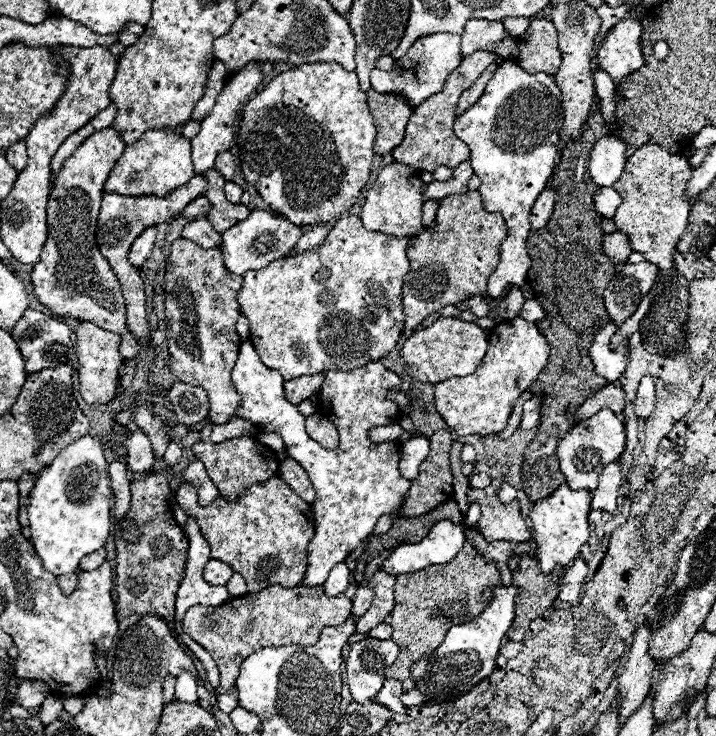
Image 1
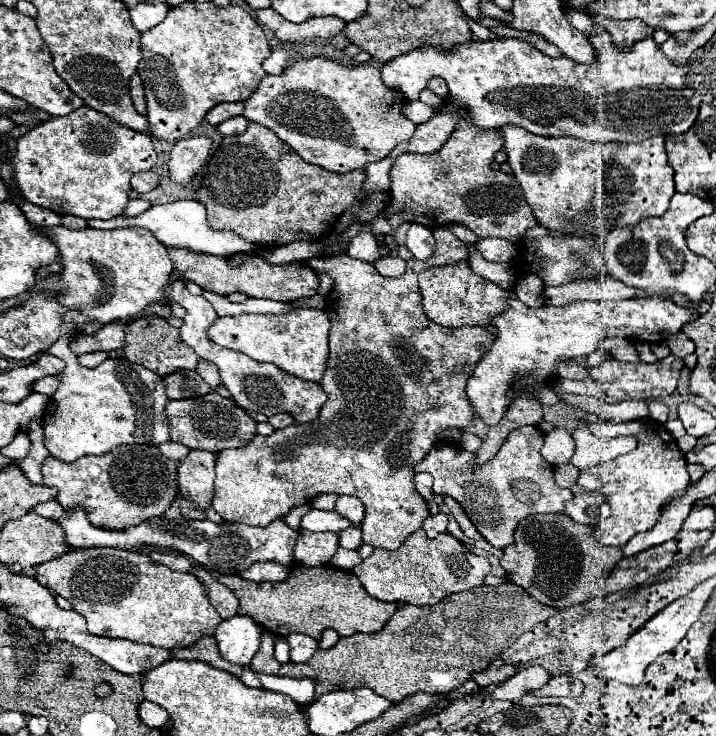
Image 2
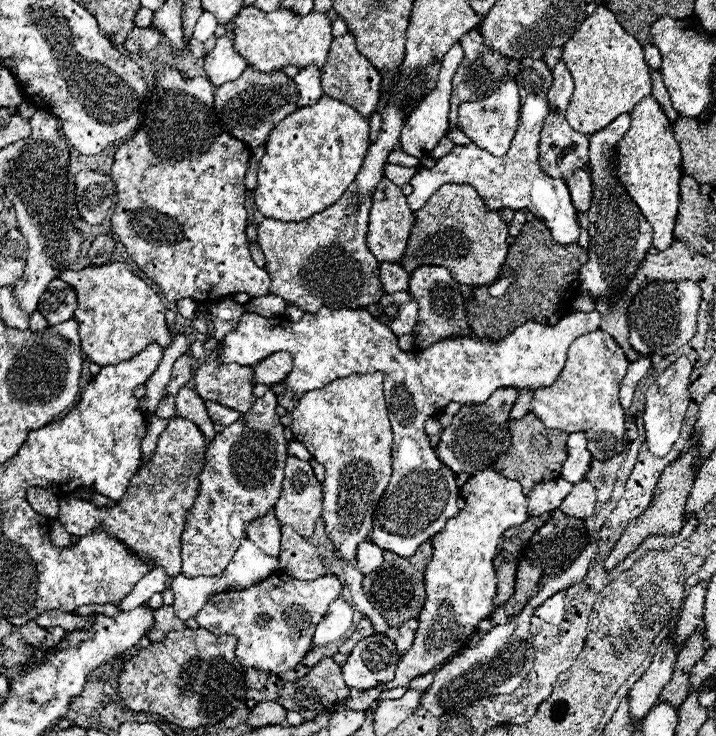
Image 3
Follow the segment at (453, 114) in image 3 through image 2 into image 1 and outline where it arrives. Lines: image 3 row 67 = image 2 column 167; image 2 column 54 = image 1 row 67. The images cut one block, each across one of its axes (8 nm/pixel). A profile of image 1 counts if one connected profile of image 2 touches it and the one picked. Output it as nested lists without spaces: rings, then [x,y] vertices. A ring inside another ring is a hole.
[[[476,52],[472,56],[466,56],[464,62],[448,76],[446,84],[444,84],[444,90],[440,94],[434,94],[430,96],[428,100],[424,100],[422,104],[418,104],[414,110],[412,110],[412,116],[406,124],[406,134],[404,134],[404,140],[400,146],[396,146],[392,150],[392,156],[396,162],[402,162],[402,164],[412,164],[416,170],[428,170],[428,172],[434,172],[438,166],[448,166],[448,168],[456,168],[460,162],[468,160],[470,158],[470,150],[468,146],[458,140],[456,132],[454,132],[454,122],[456,122],[456,106],[458,106],[458,100],[462,96],[462,92],[466,88],[470,88],[478,76],[494,62],[502,64],[502,56],[496,54],[496,52]]]

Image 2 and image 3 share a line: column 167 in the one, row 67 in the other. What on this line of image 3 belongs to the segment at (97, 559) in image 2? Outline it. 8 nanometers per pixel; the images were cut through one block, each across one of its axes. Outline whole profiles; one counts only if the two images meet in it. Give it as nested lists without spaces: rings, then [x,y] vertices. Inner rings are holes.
[[[598,6],[562,46],[562,62],[574,80],[574,94],[568,104],[566,120],[570,128],[580,134],[590,136],[602,130],[616,116],[632,112],[634,106],[652,92],[650,68],[644,60],[642,46],[604,6]]]

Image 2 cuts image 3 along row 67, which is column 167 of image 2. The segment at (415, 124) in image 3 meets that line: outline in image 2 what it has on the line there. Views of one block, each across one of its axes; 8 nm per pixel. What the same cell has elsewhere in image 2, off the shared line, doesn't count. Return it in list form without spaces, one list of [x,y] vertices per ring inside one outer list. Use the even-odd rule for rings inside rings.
[[[164,442],[164,444],[160,444],[158,448],[160,448],[160,452],[162,452],[166,458],[174,460],[176,464],[180,464],[180,462],[188,456],[188,452],[190,452],[184,444],[178,444],[178,442]]]

